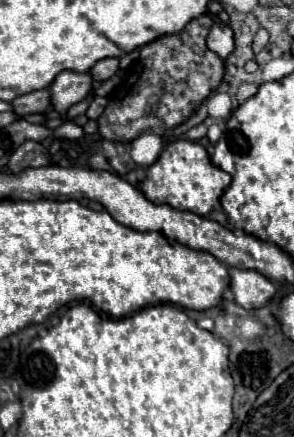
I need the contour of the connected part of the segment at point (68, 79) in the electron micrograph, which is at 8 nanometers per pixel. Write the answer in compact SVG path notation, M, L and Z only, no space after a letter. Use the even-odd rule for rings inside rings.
M63 70L53 84L49 86L51 92L51 102L59 112L65 112L69 106L81 102L89 90L91 90L93 78L89 72L73 72L73 70Z

